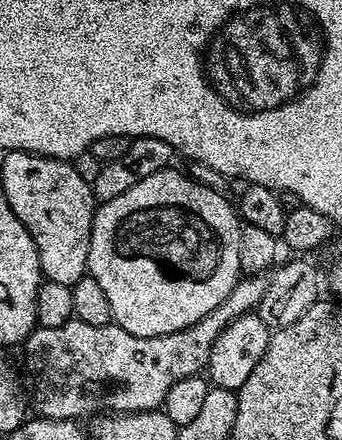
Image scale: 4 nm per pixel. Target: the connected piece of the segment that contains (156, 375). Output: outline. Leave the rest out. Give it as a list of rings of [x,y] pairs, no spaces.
[[[244,276],[237,280],[234,290],[206,318],[197,324],[161,336],[135,336],[113,322],[106,326],[89,326],[87,322],[73,318],[62,326],[53,328],[33,328],[32,333],[22,345],[24,368],[32,379],[30,388],[30,408],[37,417],[46,420],[76,420],[80,416],[93,414],[115,414],[118,412],[154,412],[163,405],[166,394],[174,382],[182,378],[201,375],[207,369],[210,350],[234,318],[259,309],[262,296],[266,294],[269,277]]]

